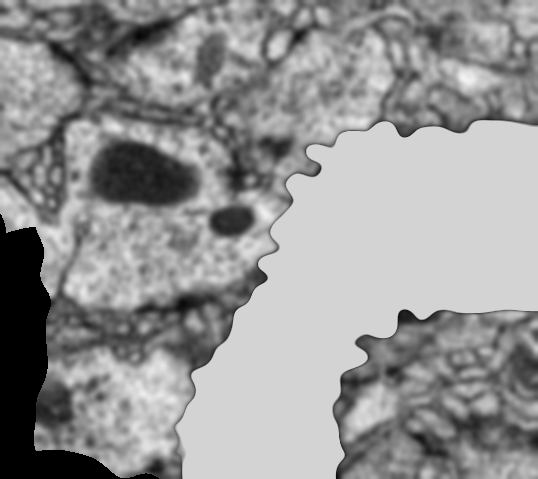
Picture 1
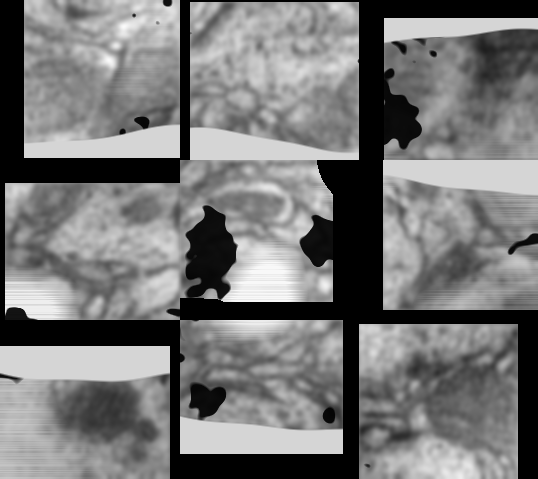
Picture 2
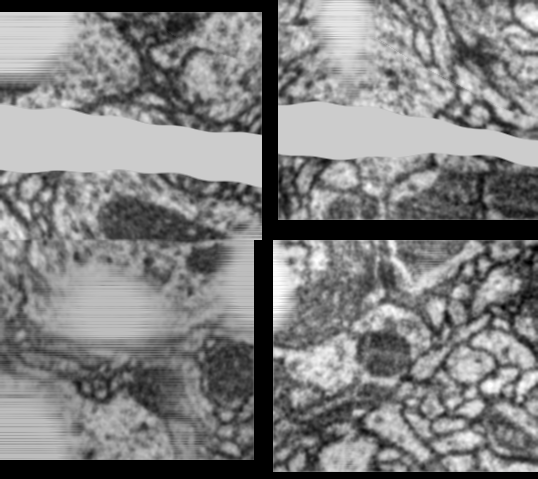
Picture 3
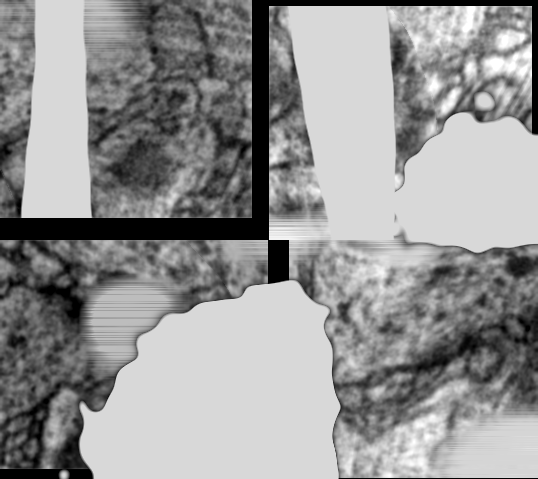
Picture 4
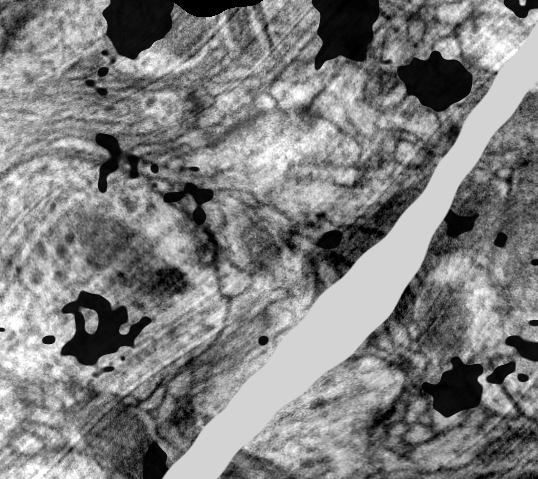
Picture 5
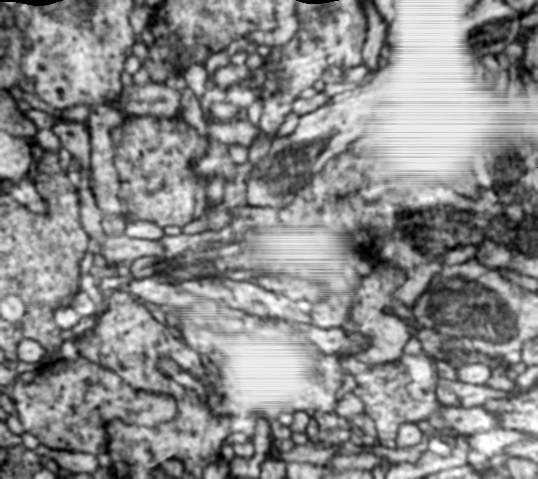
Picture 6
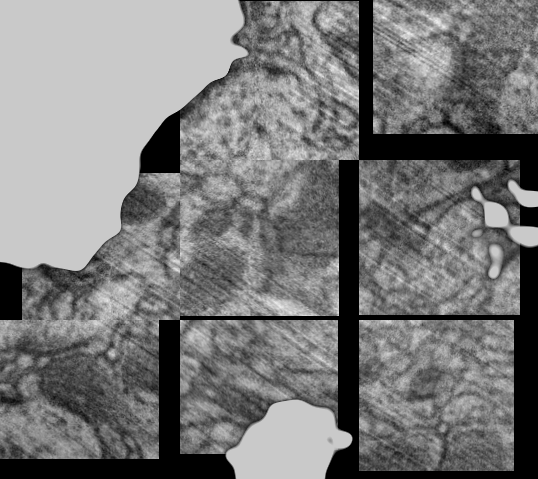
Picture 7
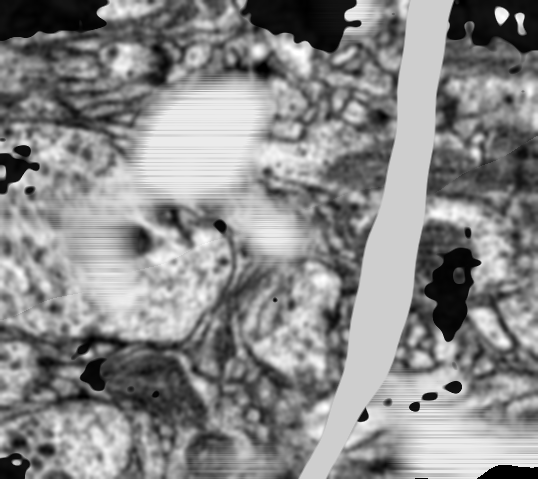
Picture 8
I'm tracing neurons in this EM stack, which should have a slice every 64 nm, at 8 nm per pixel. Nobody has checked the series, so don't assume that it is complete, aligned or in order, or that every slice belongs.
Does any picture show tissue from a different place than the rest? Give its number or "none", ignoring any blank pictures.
6

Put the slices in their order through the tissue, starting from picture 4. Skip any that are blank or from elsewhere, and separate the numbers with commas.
4, 1, 3, 7, 2, 5, 8

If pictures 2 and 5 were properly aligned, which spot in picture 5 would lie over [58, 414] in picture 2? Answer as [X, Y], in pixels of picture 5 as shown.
[54, 230]

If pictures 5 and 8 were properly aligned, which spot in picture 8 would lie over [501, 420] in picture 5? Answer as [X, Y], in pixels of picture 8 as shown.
[496, 353]

